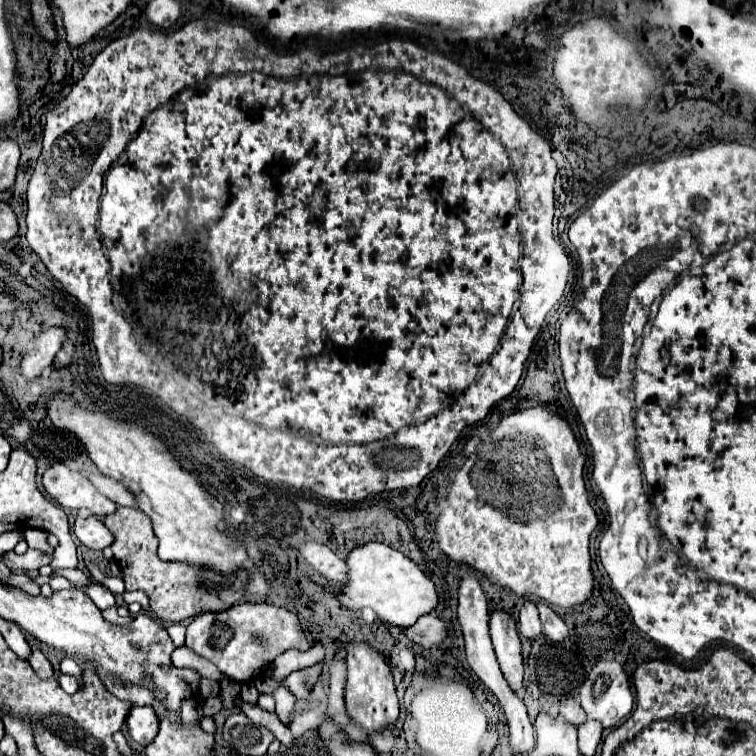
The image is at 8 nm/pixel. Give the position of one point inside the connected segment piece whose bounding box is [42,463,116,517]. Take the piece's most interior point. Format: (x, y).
(70, 489)

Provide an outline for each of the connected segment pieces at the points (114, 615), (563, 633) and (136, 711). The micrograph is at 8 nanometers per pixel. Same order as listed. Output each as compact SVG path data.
M110 607L110 609L104 609L102 611L102 617L108 621L108 623L114 623L114 625L128 625L133 619L133 617L120 617L116 607Z
M538 601L536 607L538 607L538 611L540 611L540 621L542 621L542 627L544 627L544 635L546 635L554 645L562 643L562 641L568 637L568 627L566 627L566 623L564 623L548 605L544 605L542 601Z
M132 707L126 717L128 733L138 745L148 745L158 733L158 719L150 707Z

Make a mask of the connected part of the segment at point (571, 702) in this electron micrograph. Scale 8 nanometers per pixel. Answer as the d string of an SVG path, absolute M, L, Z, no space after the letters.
M562 697L562 701L560 701L560 715L568 723L572 723L576 727L586 721L586 713L580 709L580 703L576 699L572 699L572 697Z

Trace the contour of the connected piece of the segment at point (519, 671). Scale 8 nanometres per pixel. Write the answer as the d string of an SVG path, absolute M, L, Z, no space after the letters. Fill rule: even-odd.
M494 611L490 615L490 637L492 637L492 645L504 679L510 685L510 689L518 693L522 689L524 663L520 653L522 651L520 635L516 631L514 619L508 613Z

